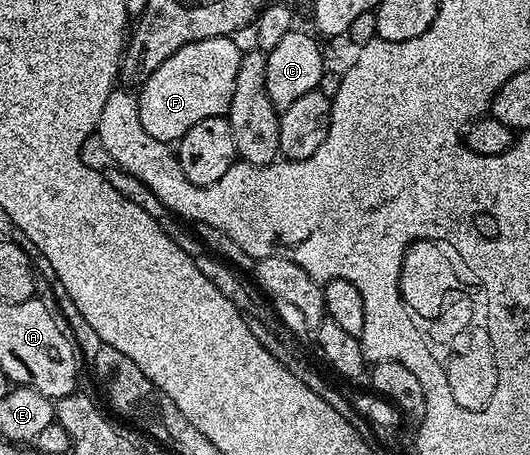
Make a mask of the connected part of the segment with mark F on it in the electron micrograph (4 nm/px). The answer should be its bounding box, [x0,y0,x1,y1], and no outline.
[136,36,241,145]

